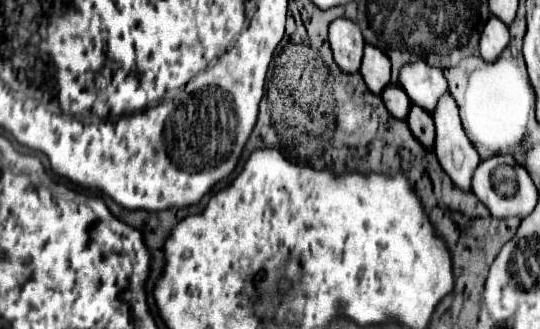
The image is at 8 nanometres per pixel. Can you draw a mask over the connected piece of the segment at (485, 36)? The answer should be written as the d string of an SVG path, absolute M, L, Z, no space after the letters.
M490 17L482 29L480 47L478 47L484 61L496 61L502 55L502 51L508 47L508 43L510 43L508 27L498 17Z

